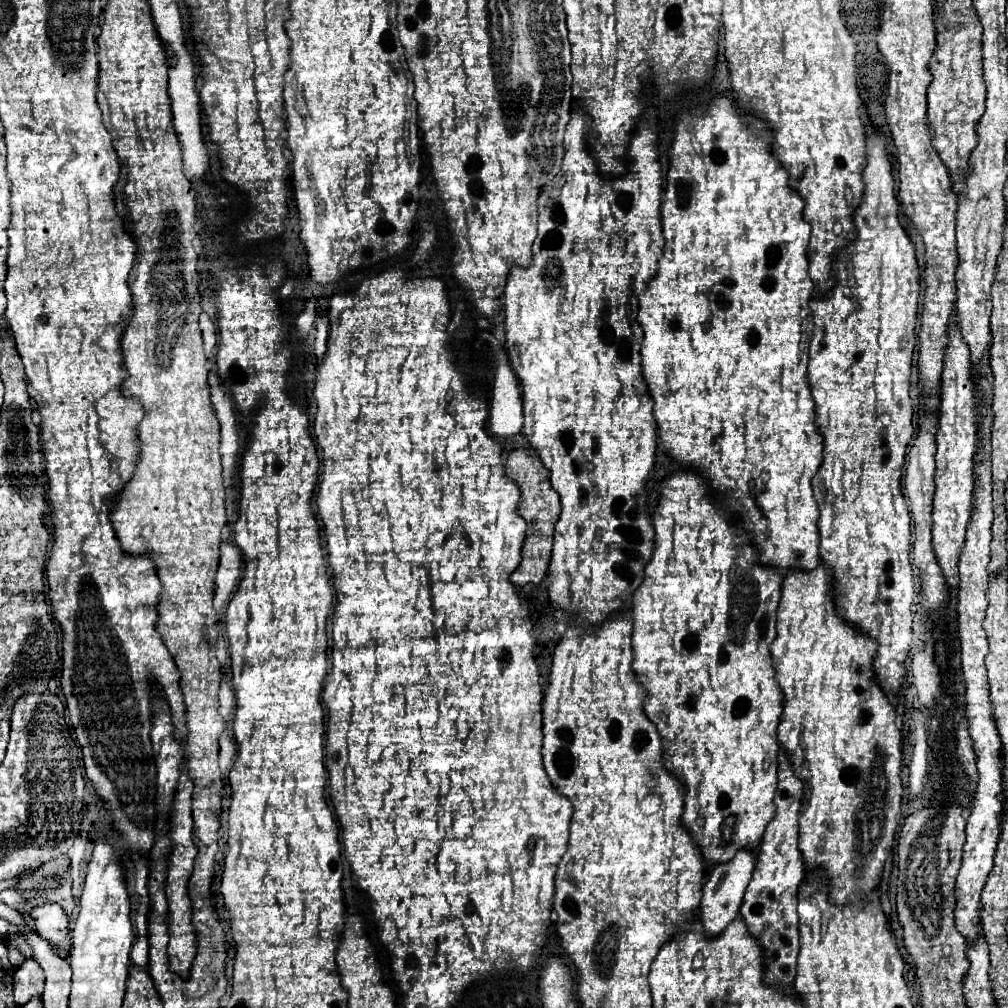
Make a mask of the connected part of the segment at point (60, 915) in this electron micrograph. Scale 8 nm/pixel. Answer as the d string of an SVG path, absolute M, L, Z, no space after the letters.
M36 902L28 910L30 920L38 928L38 934L58 948L70 950L72 946L72 920L64 914L64 908L56 902Z

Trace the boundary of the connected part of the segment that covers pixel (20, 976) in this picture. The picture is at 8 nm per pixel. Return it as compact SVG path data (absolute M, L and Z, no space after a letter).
M28 958L22 966L18 966L14 970L14 996L16 996L16 1004L22 1006L26 1004L32 994L40 994L44 988L44 972L42 968L36 964L36 960Z

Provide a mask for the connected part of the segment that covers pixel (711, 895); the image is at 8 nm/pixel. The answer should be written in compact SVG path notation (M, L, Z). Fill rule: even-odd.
M742 850L742 852L736 852L734 860L730 862L724 862L724 864L716 864L706 882L704 882L704 894L702 894L702 904L700 904L700 916L702 916L702 924L704 924L704 930L712 936L720 934L738 914L740 910L740 904L742 904L742 896L744 896L744 890L748 886L748 882L752 880L752 872L754 872L754 866L756 866L756 852L754 850Z

